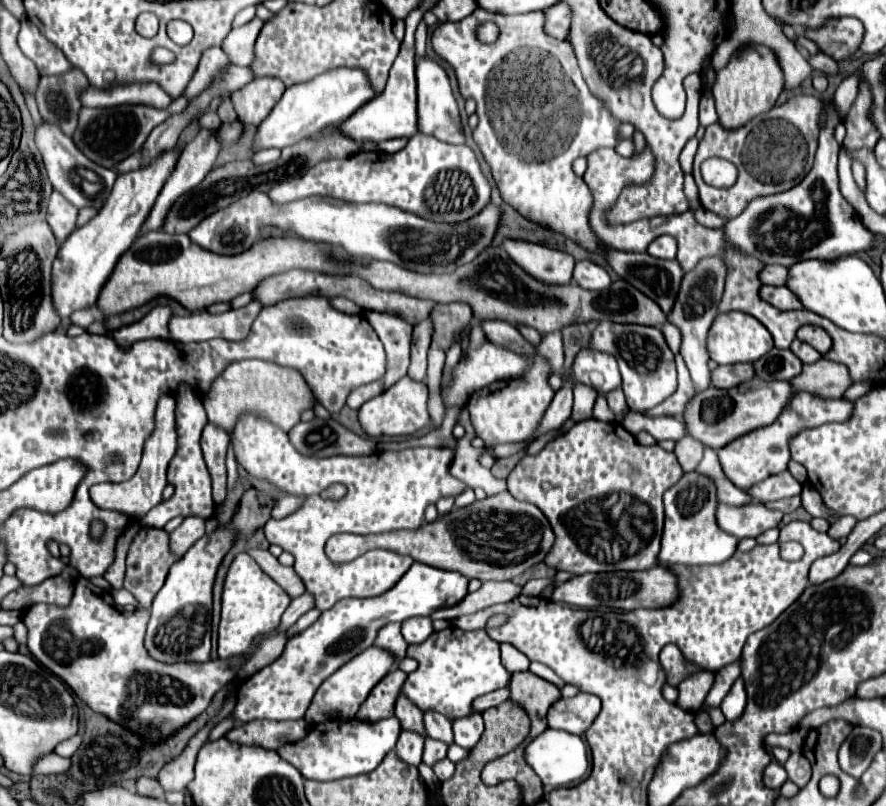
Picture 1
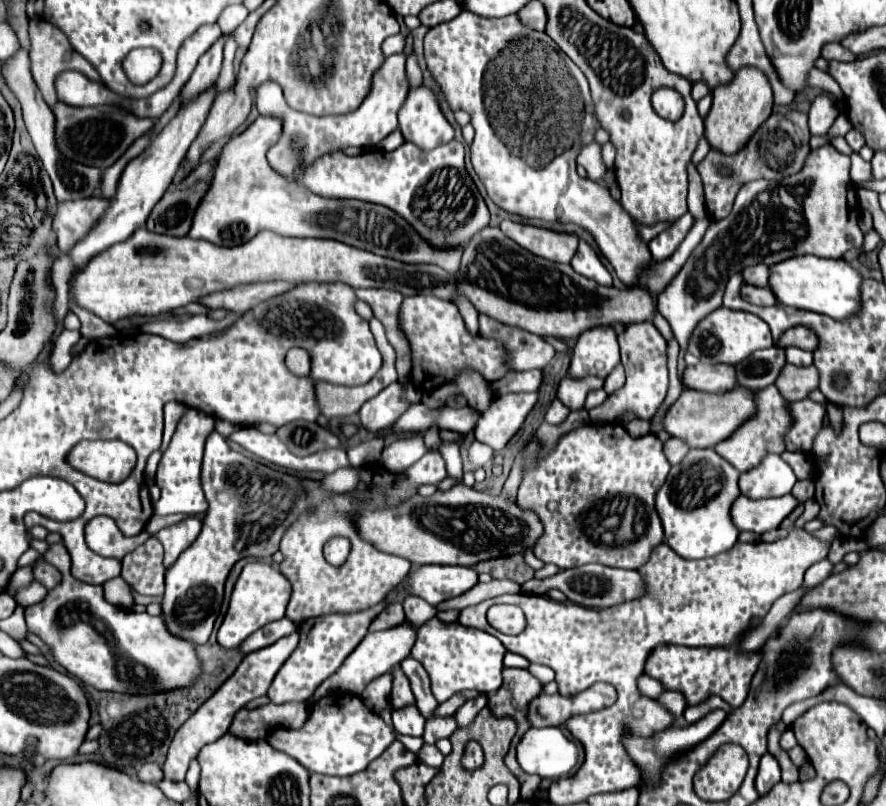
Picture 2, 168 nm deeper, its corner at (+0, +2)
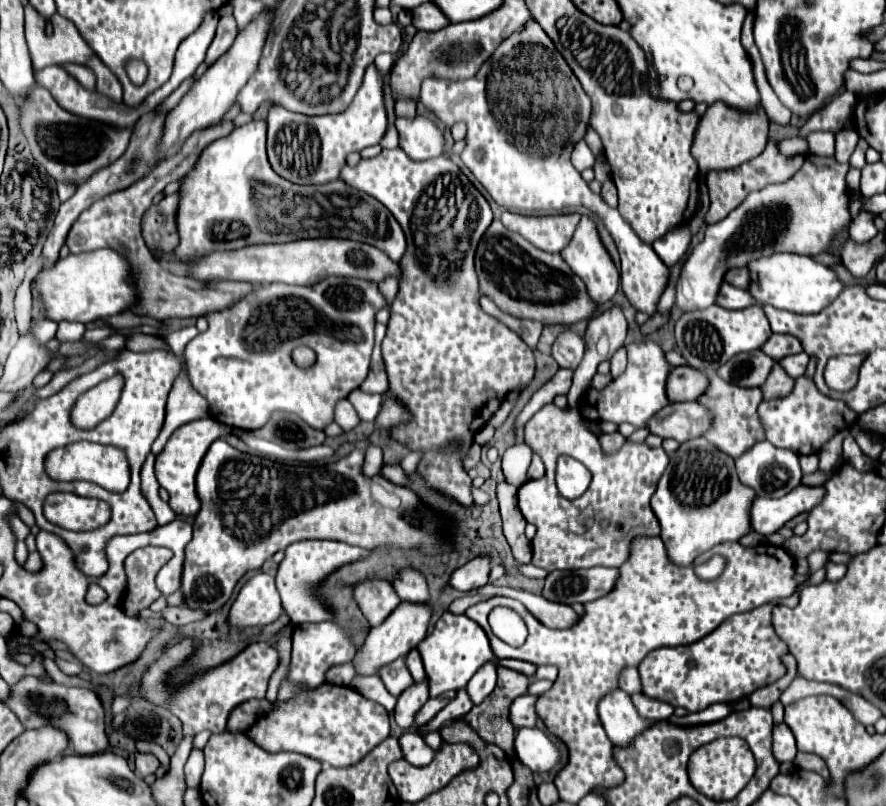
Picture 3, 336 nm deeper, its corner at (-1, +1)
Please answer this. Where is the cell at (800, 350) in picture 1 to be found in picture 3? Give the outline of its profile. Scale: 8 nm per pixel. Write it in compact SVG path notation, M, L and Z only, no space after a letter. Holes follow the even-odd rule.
M800 352L800 354L794 354L794 356L786 356L786 358L780 360L780 366L786 370L788 376L800 378L806 372L806 366L808 366L808 354Z

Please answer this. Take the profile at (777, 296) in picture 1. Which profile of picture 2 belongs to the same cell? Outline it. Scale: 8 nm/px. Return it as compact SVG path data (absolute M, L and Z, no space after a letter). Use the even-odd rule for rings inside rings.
M743 285L741 287L741 297L747 297L747 301L755 303L755 305L775 305L775 303L779 303L773 297L773 291L769 287L759 289L759 287L751 287L751 285Z

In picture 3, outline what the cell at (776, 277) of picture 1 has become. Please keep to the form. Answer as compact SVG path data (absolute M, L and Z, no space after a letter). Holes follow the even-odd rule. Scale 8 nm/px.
M736 268L736 270L728 270L728 274L724 274L724 280L732 286L738 288L748 288L750 284L750 276L748 276L748 268Z

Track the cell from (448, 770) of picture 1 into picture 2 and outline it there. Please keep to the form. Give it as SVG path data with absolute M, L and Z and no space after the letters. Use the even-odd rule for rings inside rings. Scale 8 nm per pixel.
M423 745L423 749L419 751L419 761L421 763L425 763L425 765L429 765L429 767L435 767L435 769L439 769L439 765L443 763L443 753L437 749L437 747L433 747L433 745Z

